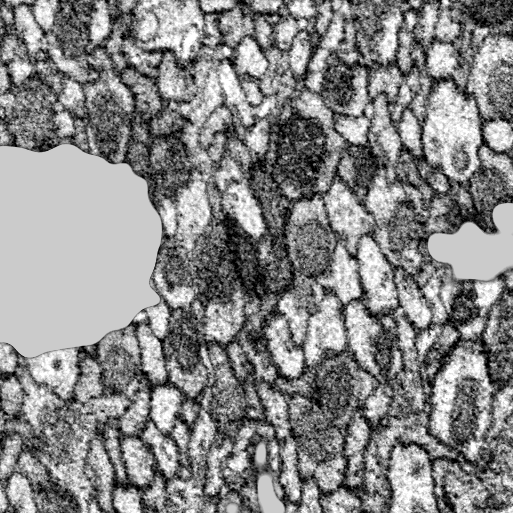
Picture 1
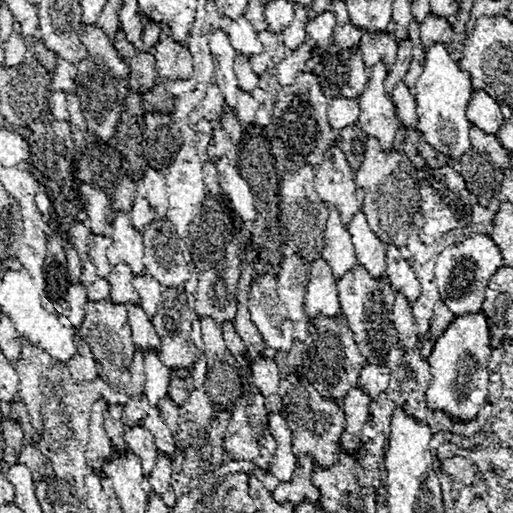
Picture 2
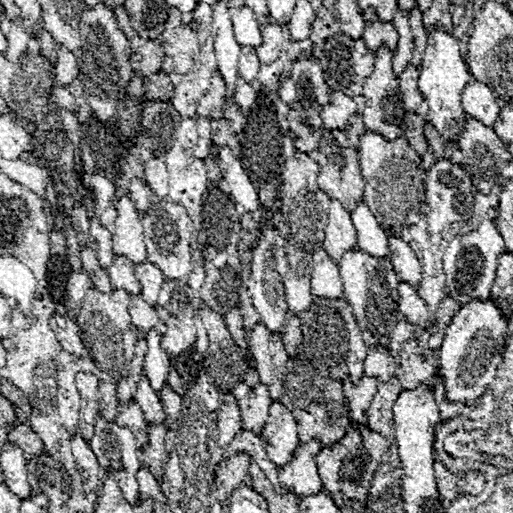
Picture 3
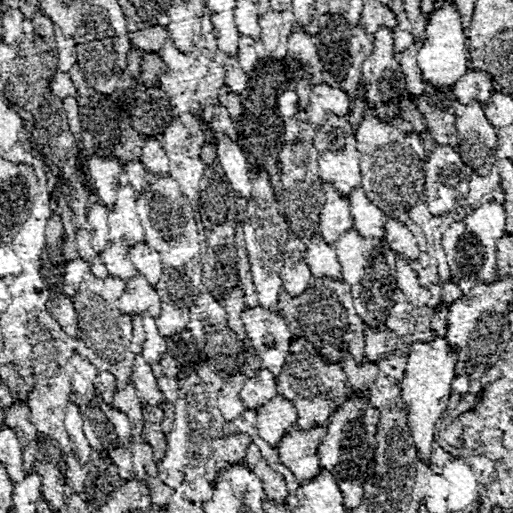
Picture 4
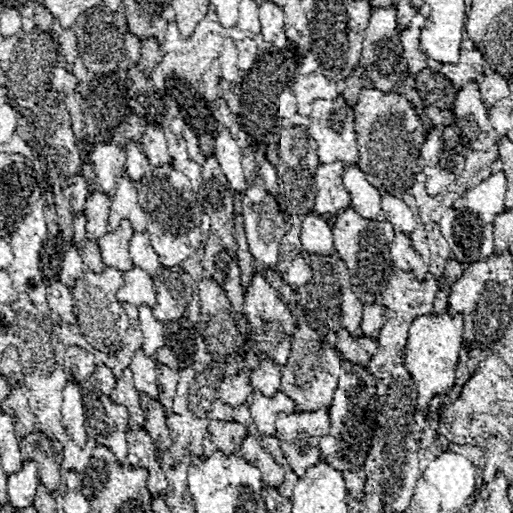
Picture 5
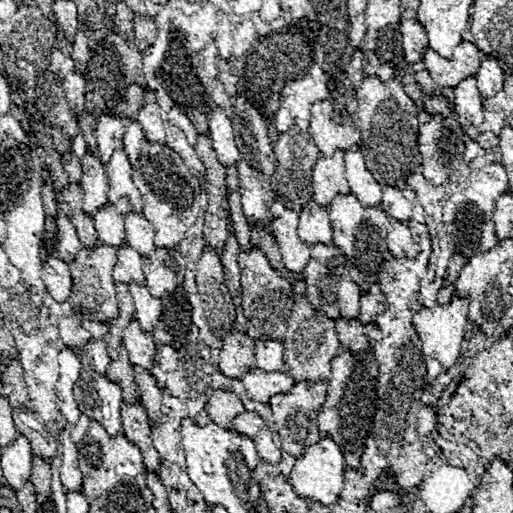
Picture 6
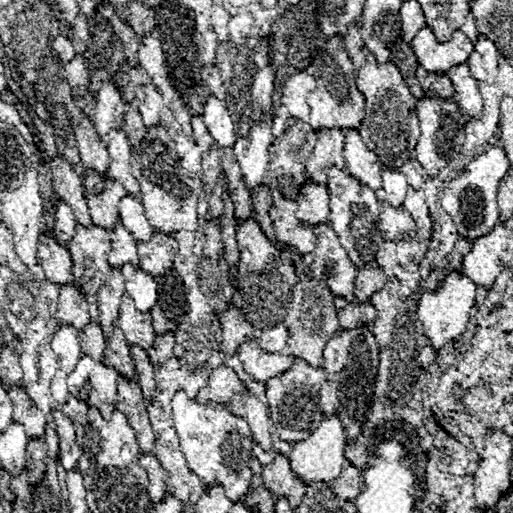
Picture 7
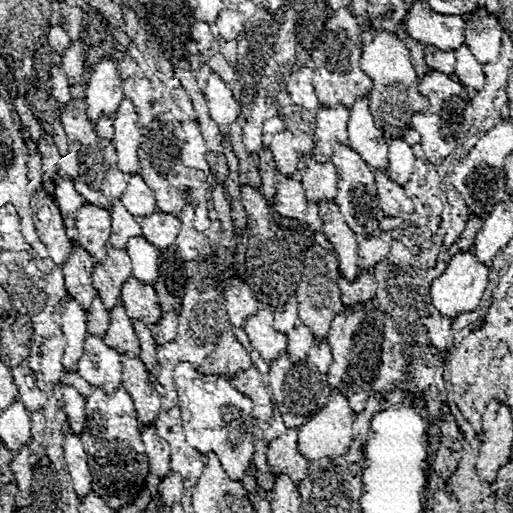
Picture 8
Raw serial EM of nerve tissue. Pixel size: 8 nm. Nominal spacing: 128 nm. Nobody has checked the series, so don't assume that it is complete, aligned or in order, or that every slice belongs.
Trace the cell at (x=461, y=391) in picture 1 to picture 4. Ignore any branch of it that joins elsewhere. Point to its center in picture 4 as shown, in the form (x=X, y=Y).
(x=476, y=324)

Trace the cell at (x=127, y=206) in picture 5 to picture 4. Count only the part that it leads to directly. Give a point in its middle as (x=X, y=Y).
(x=123, y=217)

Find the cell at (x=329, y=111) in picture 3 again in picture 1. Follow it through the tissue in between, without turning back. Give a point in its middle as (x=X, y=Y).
(x=355, y=130)

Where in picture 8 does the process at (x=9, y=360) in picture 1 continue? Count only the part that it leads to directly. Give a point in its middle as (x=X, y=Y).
(x=3, y=226)

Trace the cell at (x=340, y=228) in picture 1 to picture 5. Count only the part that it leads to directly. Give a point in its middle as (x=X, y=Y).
(x=332, y=126)

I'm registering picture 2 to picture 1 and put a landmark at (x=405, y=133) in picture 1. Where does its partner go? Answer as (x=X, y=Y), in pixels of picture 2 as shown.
(x=400, y=128)

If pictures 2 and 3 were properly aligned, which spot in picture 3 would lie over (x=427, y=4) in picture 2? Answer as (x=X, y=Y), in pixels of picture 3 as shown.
(x=432, y=9)

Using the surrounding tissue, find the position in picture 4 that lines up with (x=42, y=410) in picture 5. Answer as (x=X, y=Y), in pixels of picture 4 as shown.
(x=41, y=403)

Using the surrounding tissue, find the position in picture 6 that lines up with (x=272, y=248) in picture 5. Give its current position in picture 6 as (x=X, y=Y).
(x=271, y=241)

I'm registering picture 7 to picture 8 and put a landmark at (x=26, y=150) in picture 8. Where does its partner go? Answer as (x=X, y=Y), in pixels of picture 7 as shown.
(x=33, y=145)

